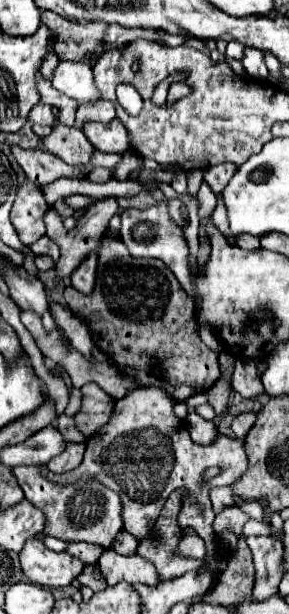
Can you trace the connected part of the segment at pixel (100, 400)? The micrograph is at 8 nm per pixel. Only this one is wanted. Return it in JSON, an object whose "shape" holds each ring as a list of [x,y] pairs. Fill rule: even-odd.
{"shape":[[[95,383],[83,385],[81,393],[83,393],[83,405],[81,405],[81,411],[73,419],[79,427],[79,431],[85,437],[91,437],[91,433],[95,433],[97,429],[101,429],[103,425],[109,423],[113,407],[115,407],[115,399],[109,397]]]}

